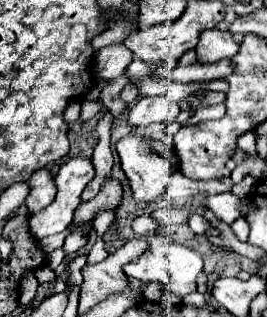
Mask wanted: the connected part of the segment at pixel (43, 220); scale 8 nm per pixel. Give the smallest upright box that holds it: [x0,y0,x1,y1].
[30,157,94,239]

